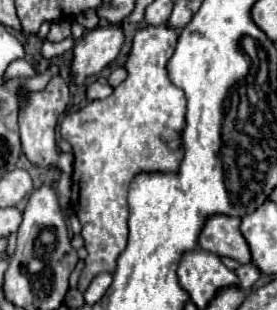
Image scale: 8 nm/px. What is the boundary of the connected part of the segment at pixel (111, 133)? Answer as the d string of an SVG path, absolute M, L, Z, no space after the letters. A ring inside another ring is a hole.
M147 25L139 29L133 37L133 45L125 63L127 77L121 85L113 89L107 99L91 101L83 109L75 113L67 113L59 125L61 137L73 145L73 195L71 207L83 225L83 239L87 249L85 269L79 279L79 289L85 291L91 279L97 273L111 273L115 269L115 261L119 253L127 245L127 187L133 175L141 171L177 171L179 161L183 157L181 151L181 131L185 125L185 95L179 87L175 87L167 77L167 61L175 51L179 33L169 25Z

